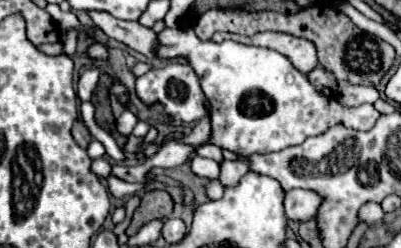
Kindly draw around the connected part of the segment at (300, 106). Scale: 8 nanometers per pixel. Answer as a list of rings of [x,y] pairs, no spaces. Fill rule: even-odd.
[[[165,28],[157,34],[153,52],[155,58],[163,60],[183,58],[195,70],[209,100],[213,130],[209,142],[245,156],[253,152],[277,152],[285,146],[301,144],[309,136],[323,134],[333,122],[345,122],[345,126],[355,130],[369,130],[381,116],[371,104],[347,108],[335,98],[317,94],[305,74],[297,72],[283,54],[269,48],[245,46],[233,40],[203,42],[193,30]]]

